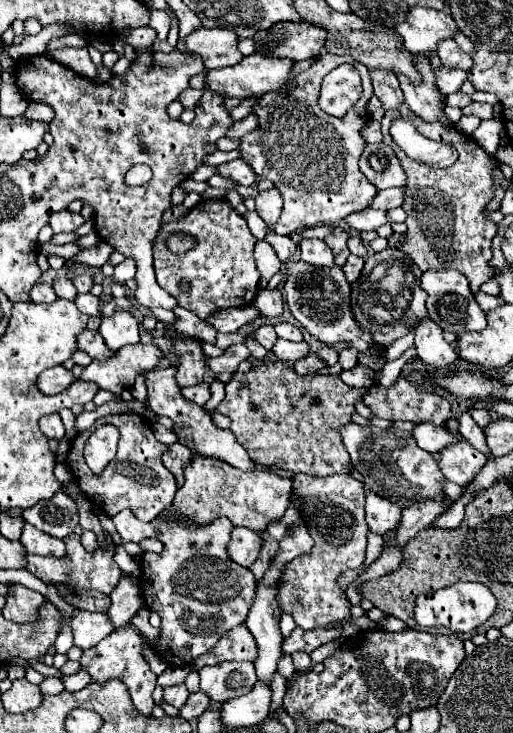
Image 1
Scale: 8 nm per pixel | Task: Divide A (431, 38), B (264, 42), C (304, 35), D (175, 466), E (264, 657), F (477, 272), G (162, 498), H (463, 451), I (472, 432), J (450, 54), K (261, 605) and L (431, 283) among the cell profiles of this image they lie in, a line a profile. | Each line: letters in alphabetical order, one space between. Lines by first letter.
A
B C
D
E K
F
G
H
I
J
L

